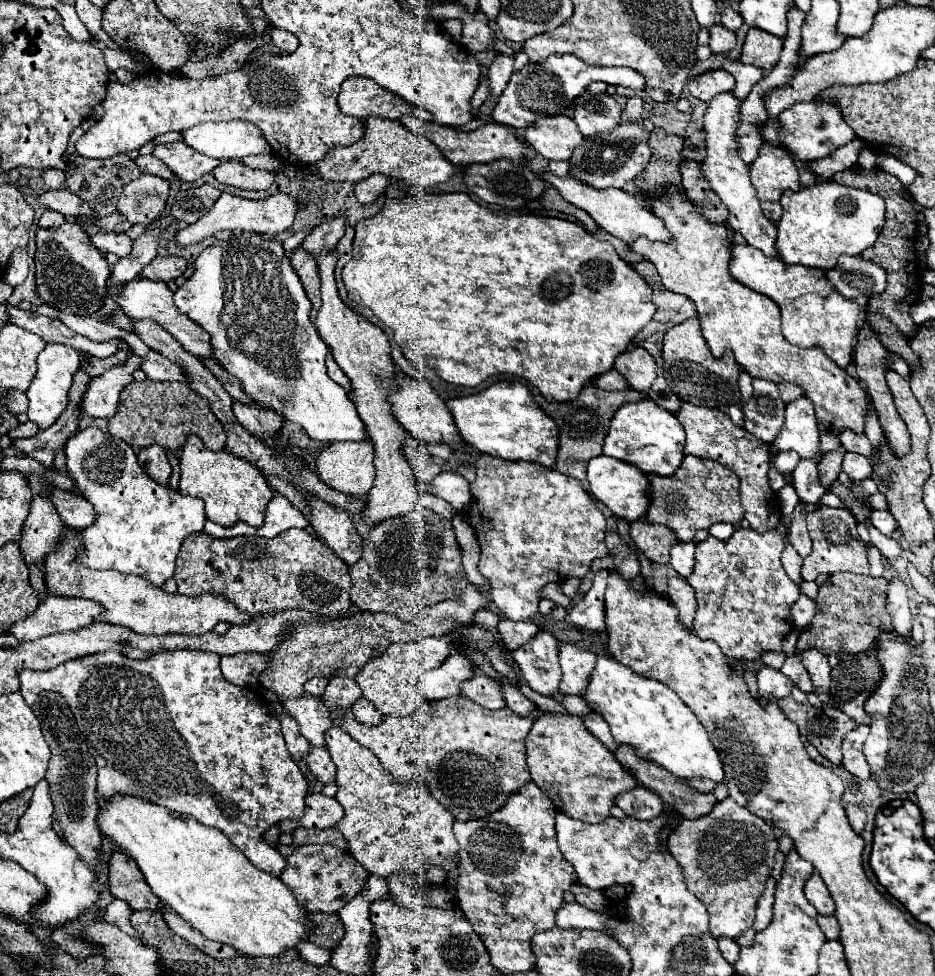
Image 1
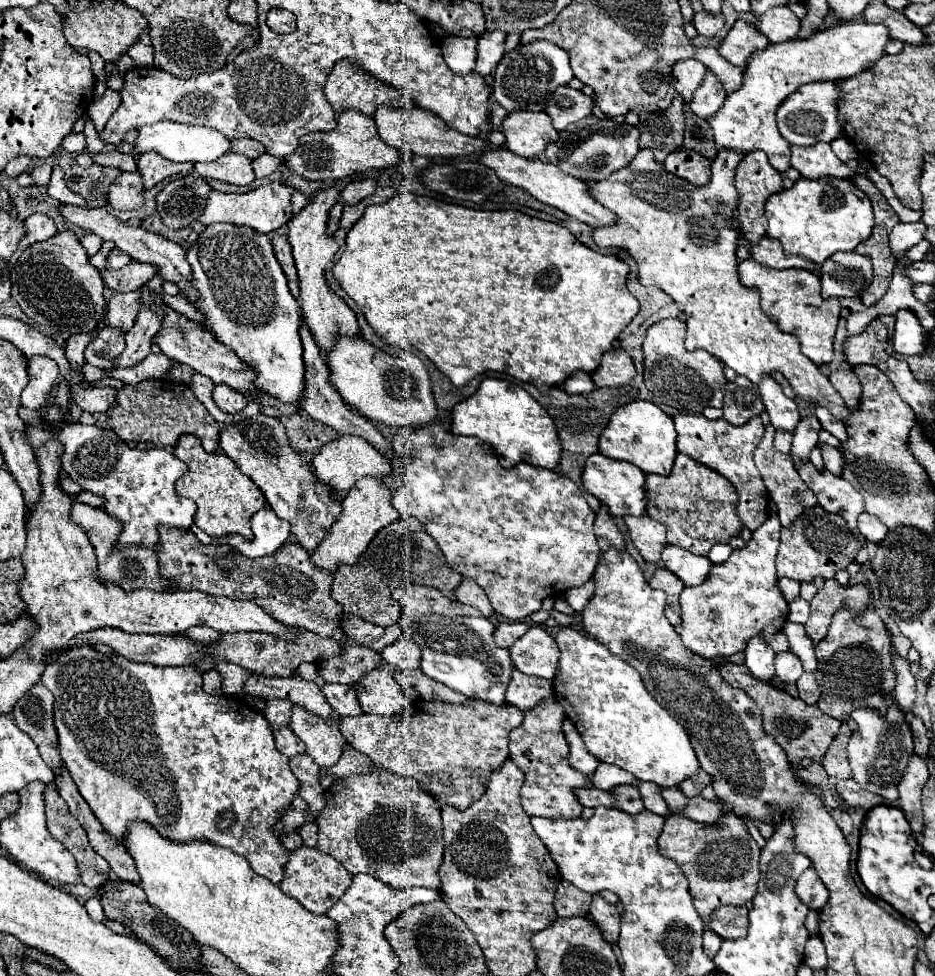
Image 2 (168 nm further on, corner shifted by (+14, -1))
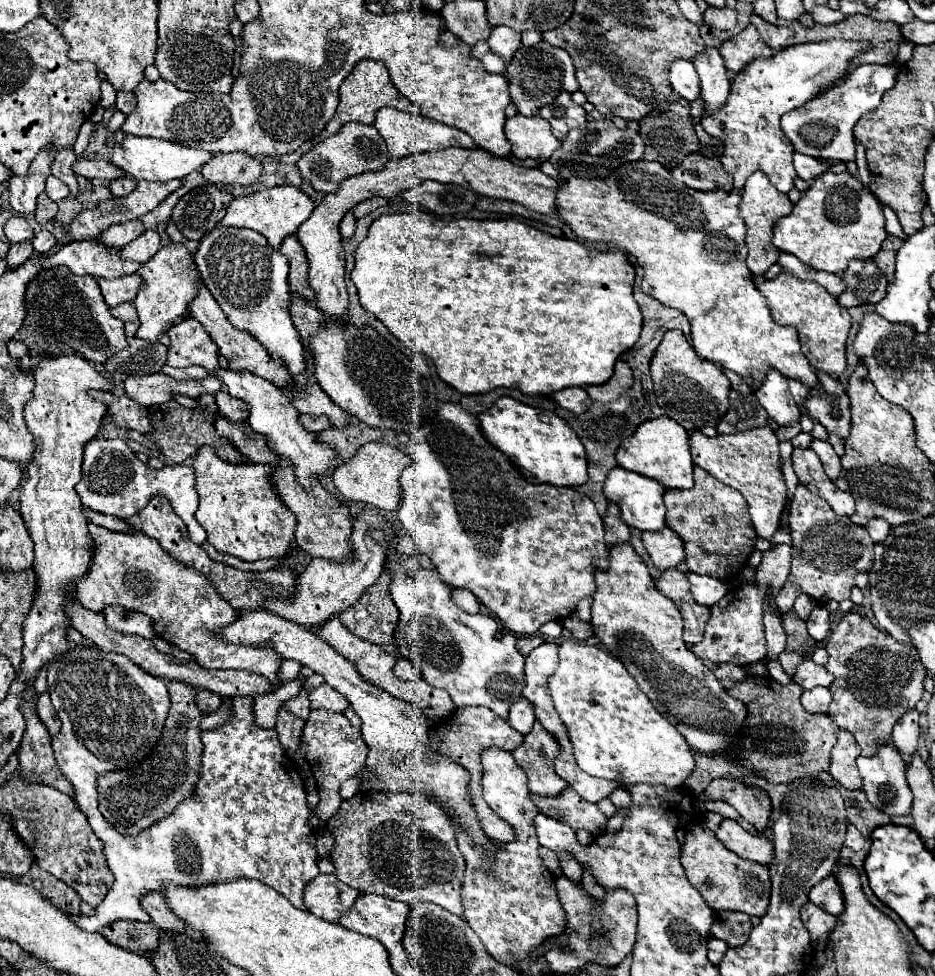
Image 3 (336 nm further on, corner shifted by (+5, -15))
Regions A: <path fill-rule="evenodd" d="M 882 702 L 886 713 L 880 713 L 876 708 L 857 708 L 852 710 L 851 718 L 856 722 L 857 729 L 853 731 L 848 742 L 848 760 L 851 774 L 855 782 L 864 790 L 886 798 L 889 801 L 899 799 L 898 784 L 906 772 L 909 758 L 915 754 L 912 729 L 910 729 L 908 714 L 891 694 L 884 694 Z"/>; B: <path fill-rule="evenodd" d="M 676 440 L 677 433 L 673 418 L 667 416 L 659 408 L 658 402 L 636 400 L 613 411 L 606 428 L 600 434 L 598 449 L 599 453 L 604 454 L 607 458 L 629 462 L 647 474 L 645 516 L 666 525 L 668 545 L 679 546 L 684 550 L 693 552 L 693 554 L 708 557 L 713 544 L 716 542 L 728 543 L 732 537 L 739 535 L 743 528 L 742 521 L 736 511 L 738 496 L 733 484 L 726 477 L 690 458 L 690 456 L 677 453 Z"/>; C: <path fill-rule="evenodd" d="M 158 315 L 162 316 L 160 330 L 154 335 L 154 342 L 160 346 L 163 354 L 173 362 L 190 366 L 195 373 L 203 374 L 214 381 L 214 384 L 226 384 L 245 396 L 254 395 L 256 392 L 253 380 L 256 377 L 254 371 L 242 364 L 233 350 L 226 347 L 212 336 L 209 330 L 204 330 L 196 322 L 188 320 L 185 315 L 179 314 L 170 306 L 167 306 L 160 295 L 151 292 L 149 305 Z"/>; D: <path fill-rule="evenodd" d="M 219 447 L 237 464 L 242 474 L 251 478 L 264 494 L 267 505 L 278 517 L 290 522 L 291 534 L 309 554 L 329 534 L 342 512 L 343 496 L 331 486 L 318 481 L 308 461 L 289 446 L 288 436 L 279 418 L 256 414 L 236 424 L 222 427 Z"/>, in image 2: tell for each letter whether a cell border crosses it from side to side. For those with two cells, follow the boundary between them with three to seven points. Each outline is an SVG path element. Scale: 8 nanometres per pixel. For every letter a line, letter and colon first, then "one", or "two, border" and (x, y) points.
A: one
B: two, border (677, 453), (668, 473), (665, 475), (649, 473), (647, 475)
C: one
D: one

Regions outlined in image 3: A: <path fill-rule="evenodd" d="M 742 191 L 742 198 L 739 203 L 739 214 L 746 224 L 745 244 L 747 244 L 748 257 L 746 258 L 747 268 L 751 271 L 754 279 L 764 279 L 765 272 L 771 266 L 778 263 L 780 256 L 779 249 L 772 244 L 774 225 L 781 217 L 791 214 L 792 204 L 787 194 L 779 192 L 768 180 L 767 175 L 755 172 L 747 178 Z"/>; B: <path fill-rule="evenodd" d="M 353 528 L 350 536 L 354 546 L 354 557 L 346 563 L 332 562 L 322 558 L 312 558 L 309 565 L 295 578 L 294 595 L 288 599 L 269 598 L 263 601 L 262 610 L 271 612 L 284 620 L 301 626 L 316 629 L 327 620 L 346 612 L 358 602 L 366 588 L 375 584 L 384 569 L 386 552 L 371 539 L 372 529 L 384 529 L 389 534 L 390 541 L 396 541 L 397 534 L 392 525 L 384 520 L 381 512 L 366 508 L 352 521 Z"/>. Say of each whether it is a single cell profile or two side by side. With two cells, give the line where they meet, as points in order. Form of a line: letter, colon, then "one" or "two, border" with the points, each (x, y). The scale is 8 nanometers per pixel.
A: one
B: one

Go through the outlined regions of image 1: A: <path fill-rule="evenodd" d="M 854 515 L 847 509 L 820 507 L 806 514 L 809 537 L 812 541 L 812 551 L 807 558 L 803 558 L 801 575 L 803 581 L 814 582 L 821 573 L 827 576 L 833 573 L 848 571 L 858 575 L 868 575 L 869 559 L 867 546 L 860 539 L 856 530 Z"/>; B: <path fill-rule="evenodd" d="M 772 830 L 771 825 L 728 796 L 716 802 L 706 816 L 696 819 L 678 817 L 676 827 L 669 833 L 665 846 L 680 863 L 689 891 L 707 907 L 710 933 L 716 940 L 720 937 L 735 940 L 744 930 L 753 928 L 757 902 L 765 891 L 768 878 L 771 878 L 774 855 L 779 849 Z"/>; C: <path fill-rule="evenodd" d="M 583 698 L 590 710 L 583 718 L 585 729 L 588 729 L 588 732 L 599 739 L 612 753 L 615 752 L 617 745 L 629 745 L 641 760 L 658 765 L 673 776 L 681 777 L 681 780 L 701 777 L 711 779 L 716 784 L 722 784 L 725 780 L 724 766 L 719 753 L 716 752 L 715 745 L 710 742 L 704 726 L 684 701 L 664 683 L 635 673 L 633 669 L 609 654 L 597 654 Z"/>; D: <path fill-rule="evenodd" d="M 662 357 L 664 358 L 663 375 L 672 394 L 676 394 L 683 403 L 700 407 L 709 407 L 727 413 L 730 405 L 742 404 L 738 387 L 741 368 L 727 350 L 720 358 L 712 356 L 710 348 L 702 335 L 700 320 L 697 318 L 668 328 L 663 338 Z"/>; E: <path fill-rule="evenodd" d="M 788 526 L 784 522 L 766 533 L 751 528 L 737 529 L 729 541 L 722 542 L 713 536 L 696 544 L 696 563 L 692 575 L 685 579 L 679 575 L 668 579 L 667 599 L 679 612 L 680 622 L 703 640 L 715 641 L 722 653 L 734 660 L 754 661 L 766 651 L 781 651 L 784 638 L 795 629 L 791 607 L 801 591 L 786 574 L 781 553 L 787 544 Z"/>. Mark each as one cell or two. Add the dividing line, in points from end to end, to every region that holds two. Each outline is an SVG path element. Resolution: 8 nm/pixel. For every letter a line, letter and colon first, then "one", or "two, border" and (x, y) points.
A: one
B: one
C: two, border (590, 711), (596, 712), (603, 719), (609, 728), (612, 739), (617, 744)
D: one
E: two, border (687, 579), (687, 582), (693, 588), (696, 604), (691, 630)

